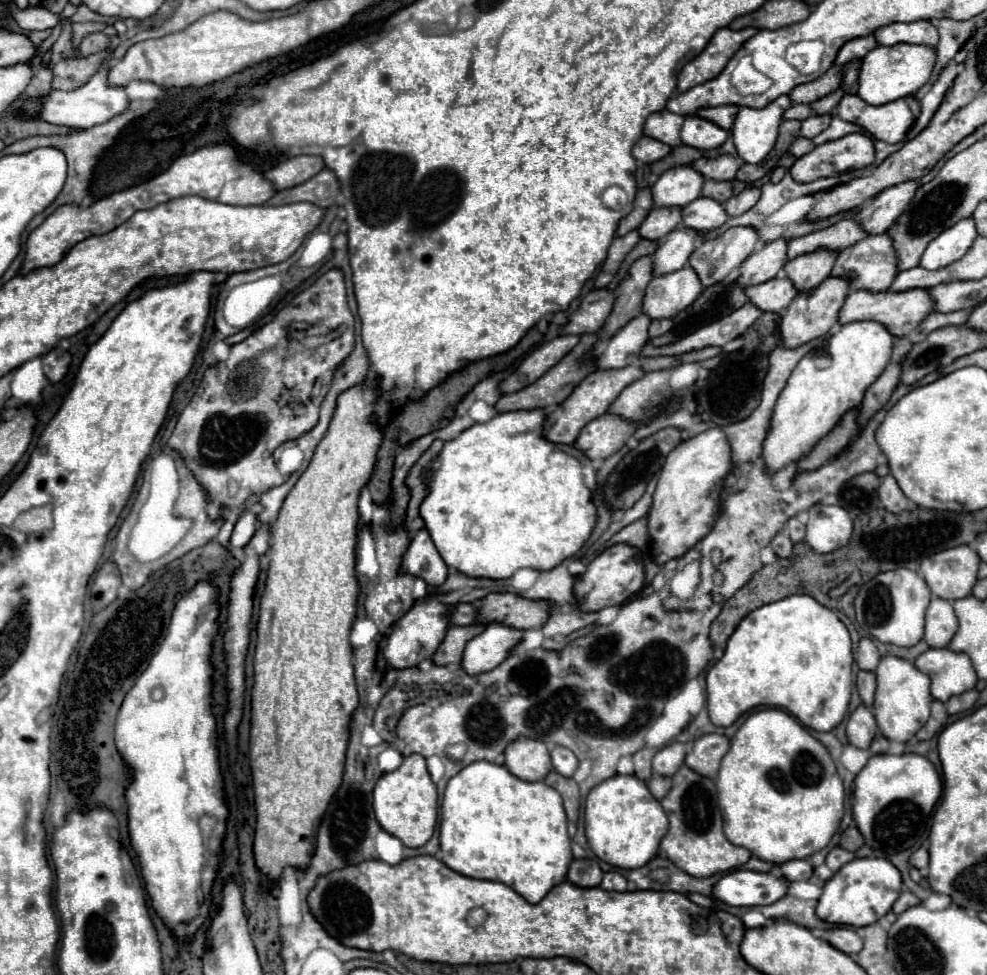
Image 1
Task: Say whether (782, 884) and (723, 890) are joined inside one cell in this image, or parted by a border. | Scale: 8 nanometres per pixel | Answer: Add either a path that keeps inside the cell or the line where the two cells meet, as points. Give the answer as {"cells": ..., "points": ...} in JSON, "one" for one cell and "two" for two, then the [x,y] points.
{"cells":"one","points":[[758,878],[750,884]]}

